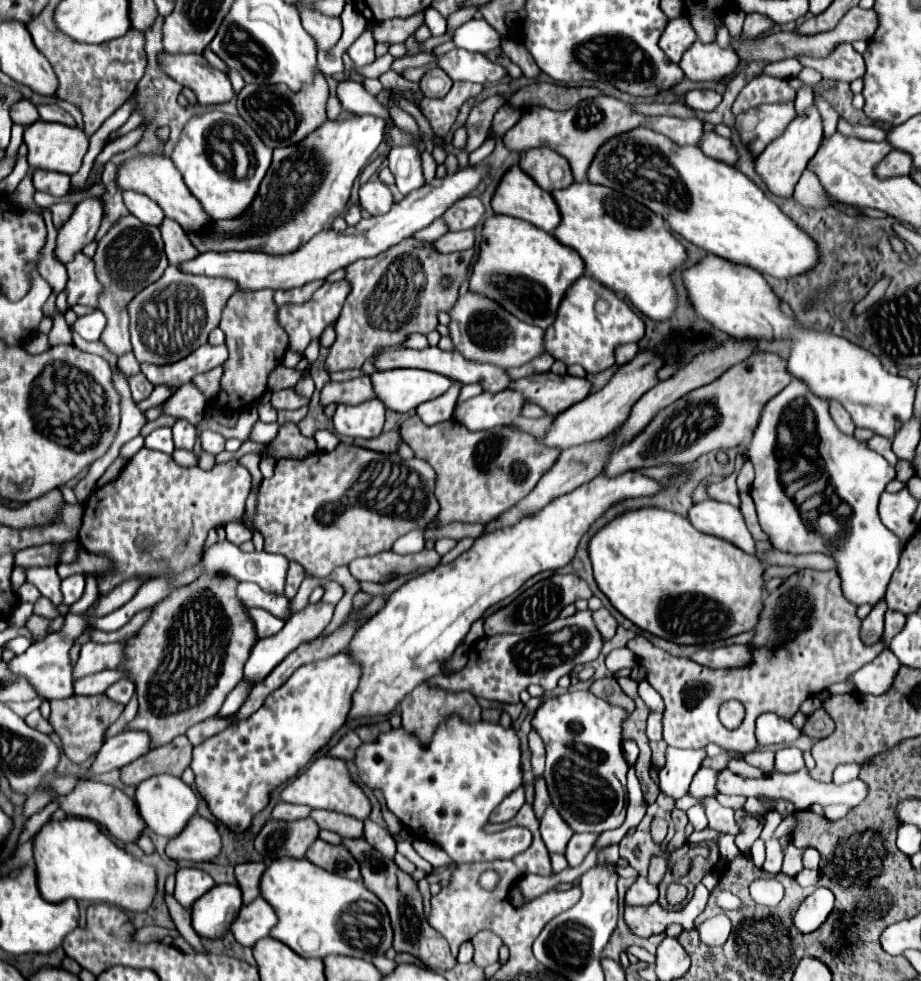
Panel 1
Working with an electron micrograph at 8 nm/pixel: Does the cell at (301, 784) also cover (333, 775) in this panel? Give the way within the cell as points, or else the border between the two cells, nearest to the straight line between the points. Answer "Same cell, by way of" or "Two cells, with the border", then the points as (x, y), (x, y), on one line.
Same cell, by way of (317, 785)

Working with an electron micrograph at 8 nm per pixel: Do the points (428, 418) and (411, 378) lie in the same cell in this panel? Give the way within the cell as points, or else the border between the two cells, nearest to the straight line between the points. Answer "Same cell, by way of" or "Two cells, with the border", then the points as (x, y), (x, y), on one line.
Two cells, with the border (414, 411), (422, 403), (444, 396), (444, 393), (447, 393), (448, 389), (451, 389), (455, 382)

